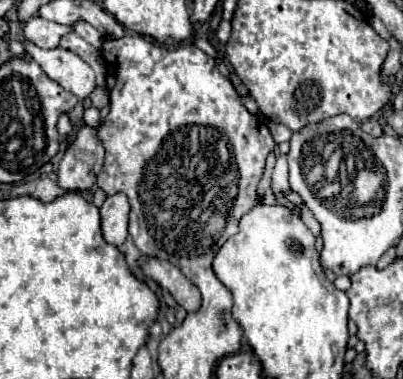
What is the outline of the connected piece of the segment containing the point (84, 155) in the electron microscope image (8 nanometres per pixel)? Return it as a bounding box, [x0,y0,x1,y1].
[58,125,104,191]

